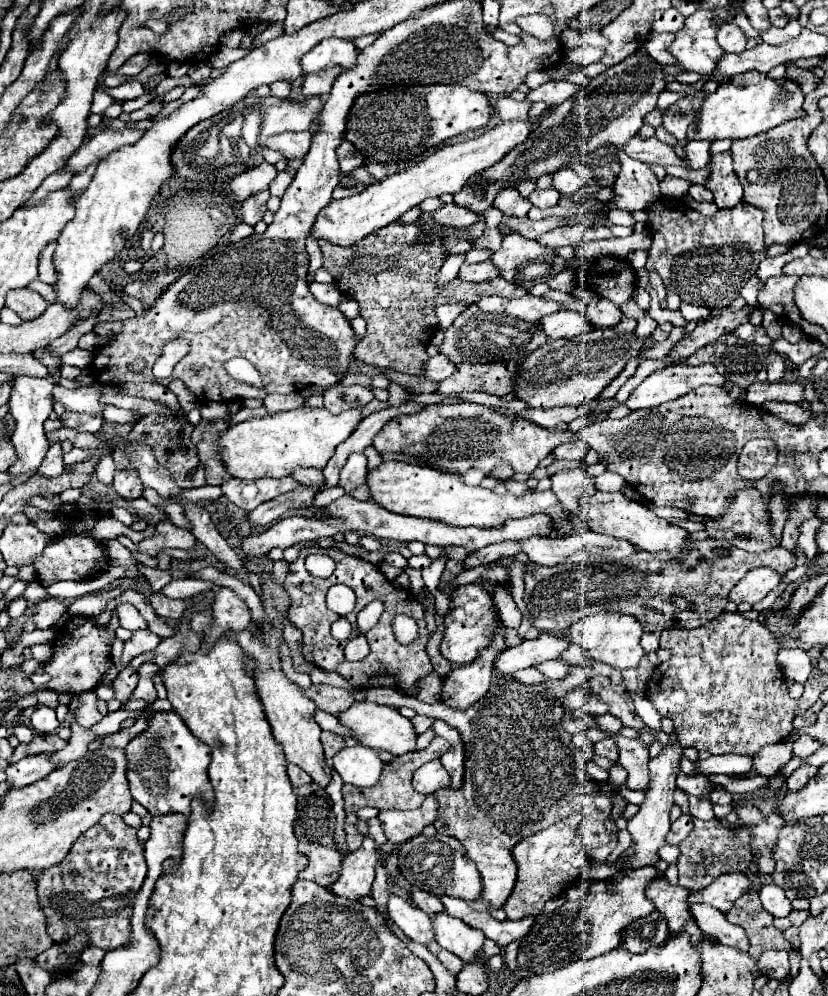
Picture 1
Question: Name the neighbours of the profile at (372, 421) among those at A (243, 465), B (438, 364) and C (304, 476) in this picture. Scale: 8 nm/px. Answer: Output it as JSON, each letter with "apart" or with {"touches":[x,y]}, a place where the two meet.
{"A":{"touches":[341,442]},"B":"apart","C":{"touches":[324,479]}}

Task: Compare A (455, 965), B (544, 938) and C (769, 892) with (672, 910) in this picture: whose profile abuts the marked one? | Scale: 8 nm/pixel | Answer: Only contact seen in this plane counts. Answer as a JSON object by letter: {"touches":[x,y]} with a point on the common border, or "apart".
{"A":"apart","B":{"touches":[647,896]},"C":"apart"}

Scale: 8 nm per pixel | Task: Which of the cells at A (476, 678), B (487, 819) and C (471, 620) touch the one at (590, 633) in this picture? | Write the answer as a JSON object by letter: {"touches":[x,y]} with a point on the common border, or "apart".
{"A":"apart","B":{"touches":[606,663]},"C":"apart"}

